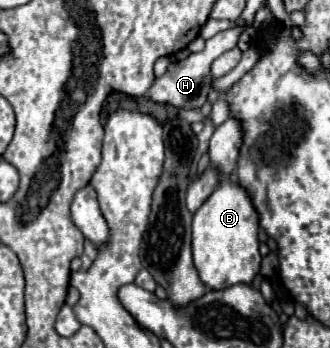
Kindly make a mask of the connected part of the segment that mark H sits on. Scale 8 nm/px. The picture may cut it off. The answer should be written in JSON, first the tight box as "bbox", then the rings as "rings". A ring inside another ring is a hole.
{"bbox":[148,19,248,109],"rings":[[[240,19],[240,21],[236,21],[236,25],[234,25],[232,29],[220,31],[218,35],[214,35],[212,39],[208,39],[204,51],[192,53],[192,55],[190,55],[188,59],[184,59],[184,61],[172,63],[172,65],[168,67],[166,75],[162,75],[162,77],[158,77],[158,79],[154,81],[154,85],[152,85],[150,91],[148,91],[148,97],[150,97],[152,101],[156,101],[156,103],[172,103],[172,105],[178,107],[178,109],[184,109],[184,107],[186,107],[186,109],[202,107],[202,103],[206,101],[208,91],[210,91],[210,65],[212,65],[212,61],[214,61],[218,55],[222,55],[224,51],[234,49],[234,47],[238,45],[240,35],[242,35],[246,29],[248,29],[248,25]]]}

